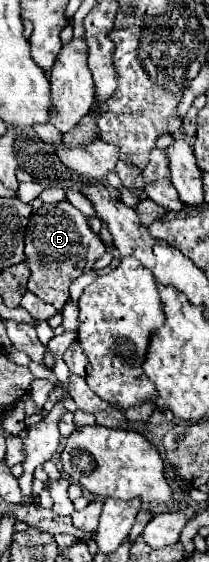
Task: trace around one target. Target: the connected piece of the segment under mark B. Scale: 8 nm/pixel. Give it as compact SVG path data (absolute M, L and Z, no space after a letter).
M63 200L57 204L43 204L31 214L25 230L25 262L31 270L27 290L61 310L69 300L69 284L83 274L83 270L77 268L77 262L85 260L85 266L93 266L103 252L105 246L101 238L91 230L83 212L79 212L71 202Z

